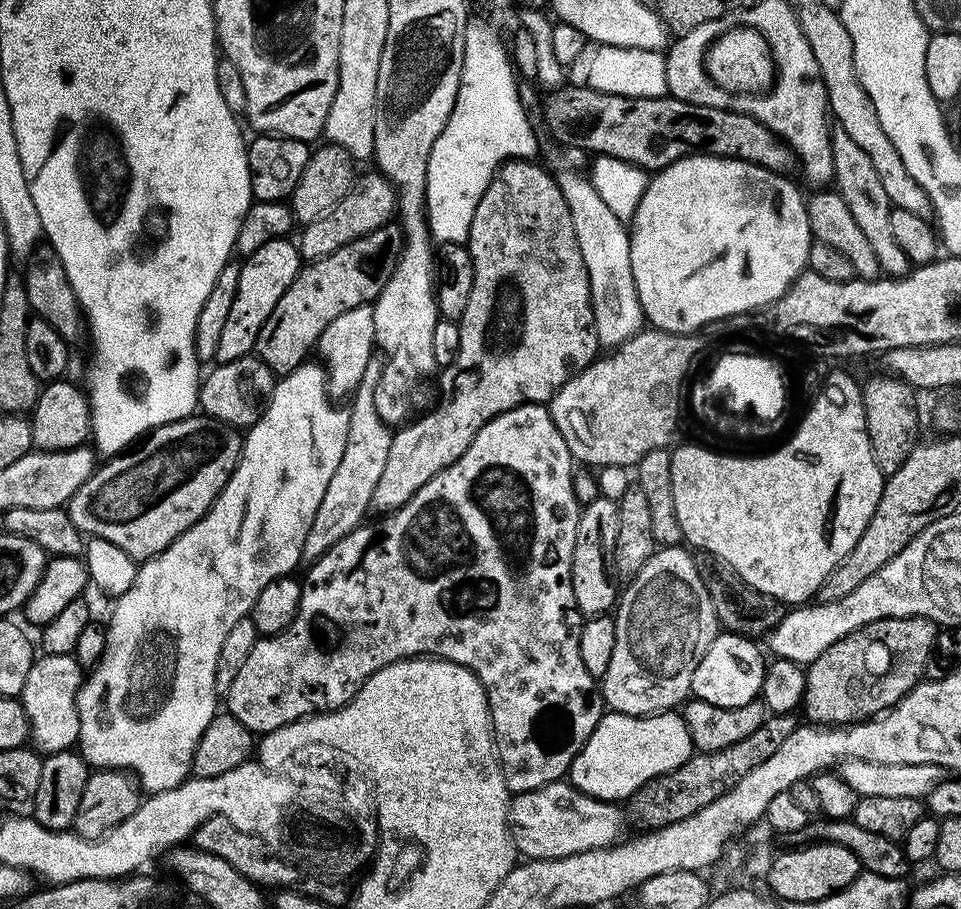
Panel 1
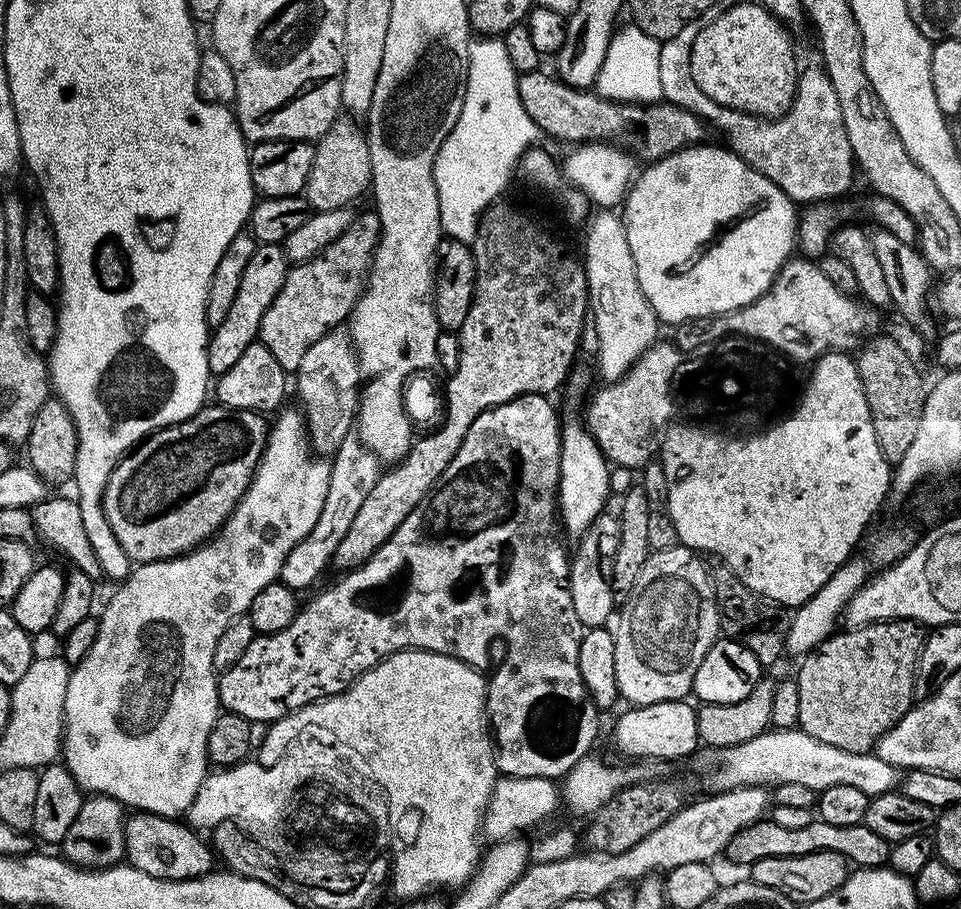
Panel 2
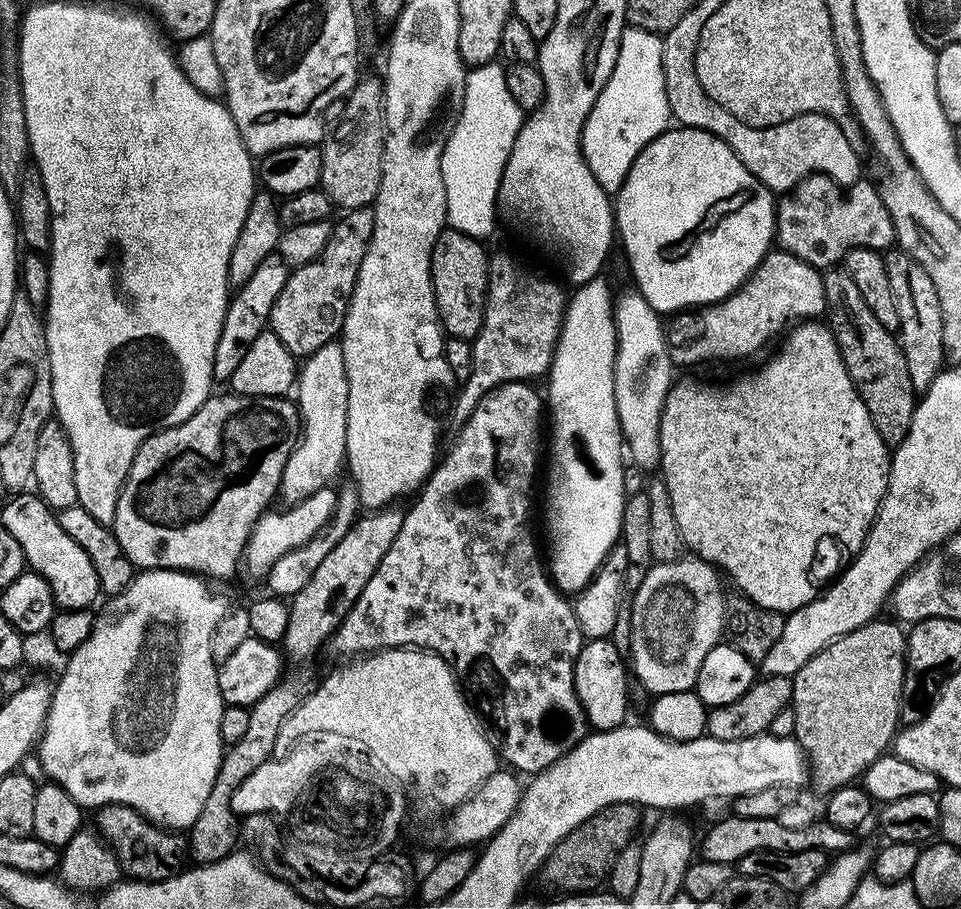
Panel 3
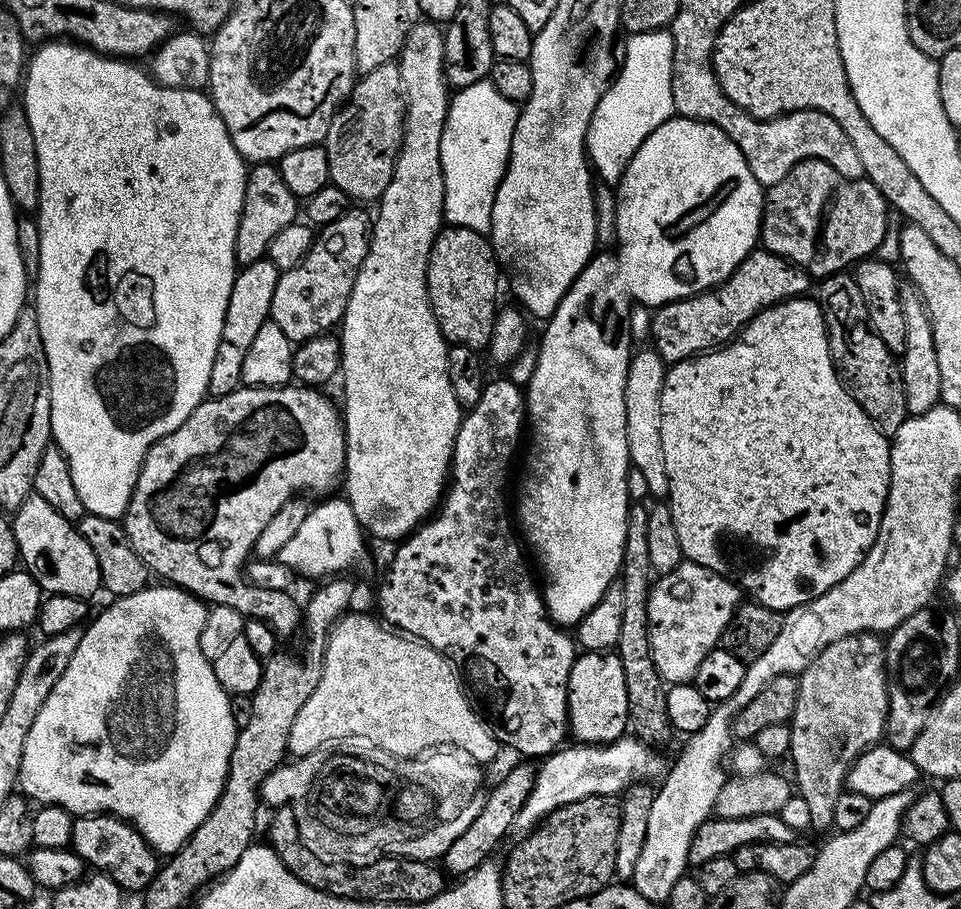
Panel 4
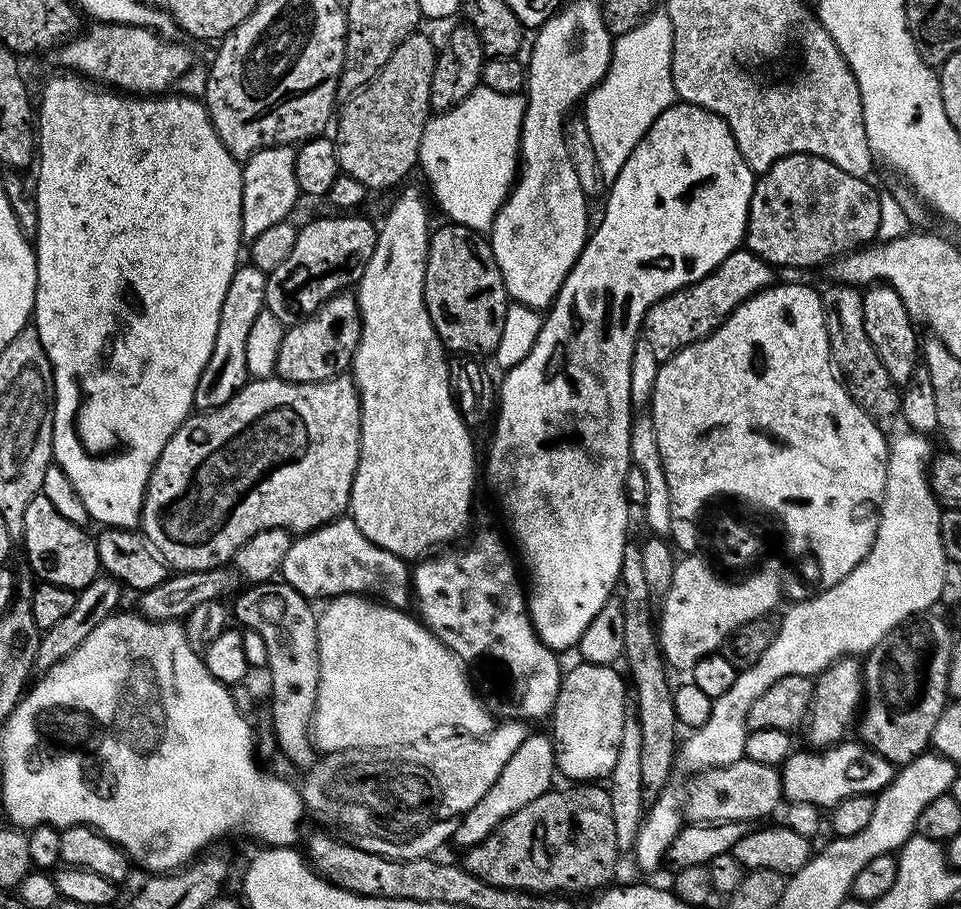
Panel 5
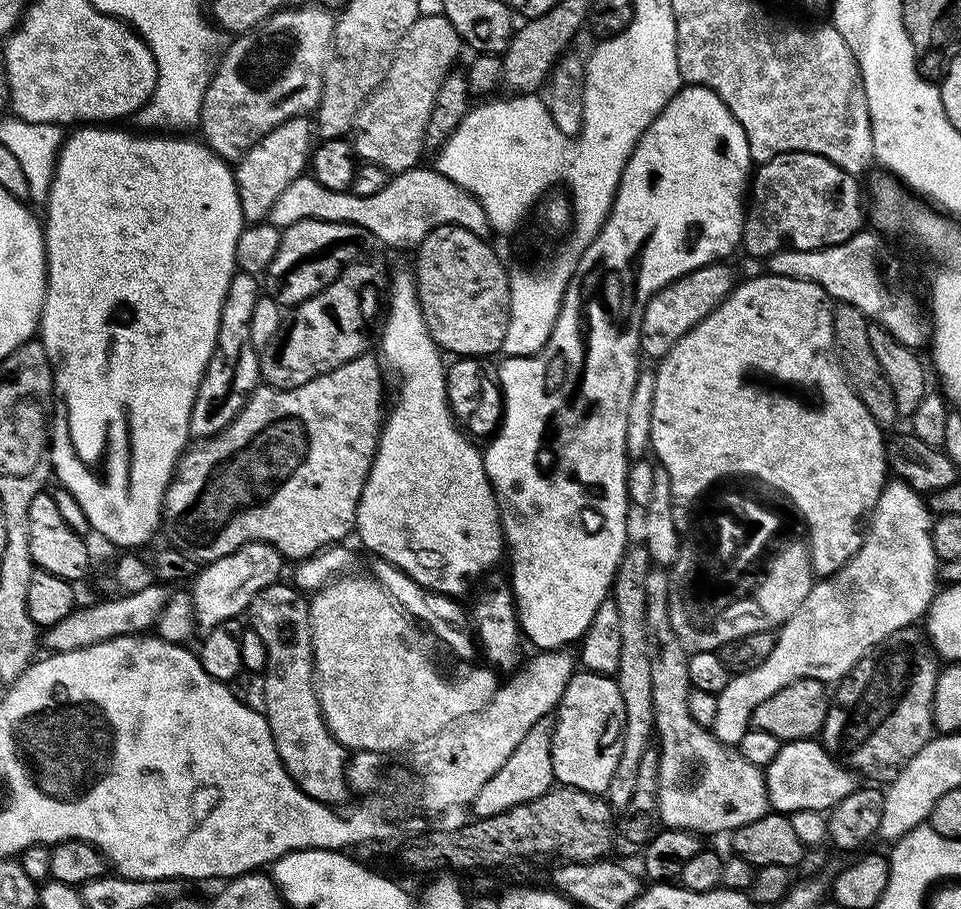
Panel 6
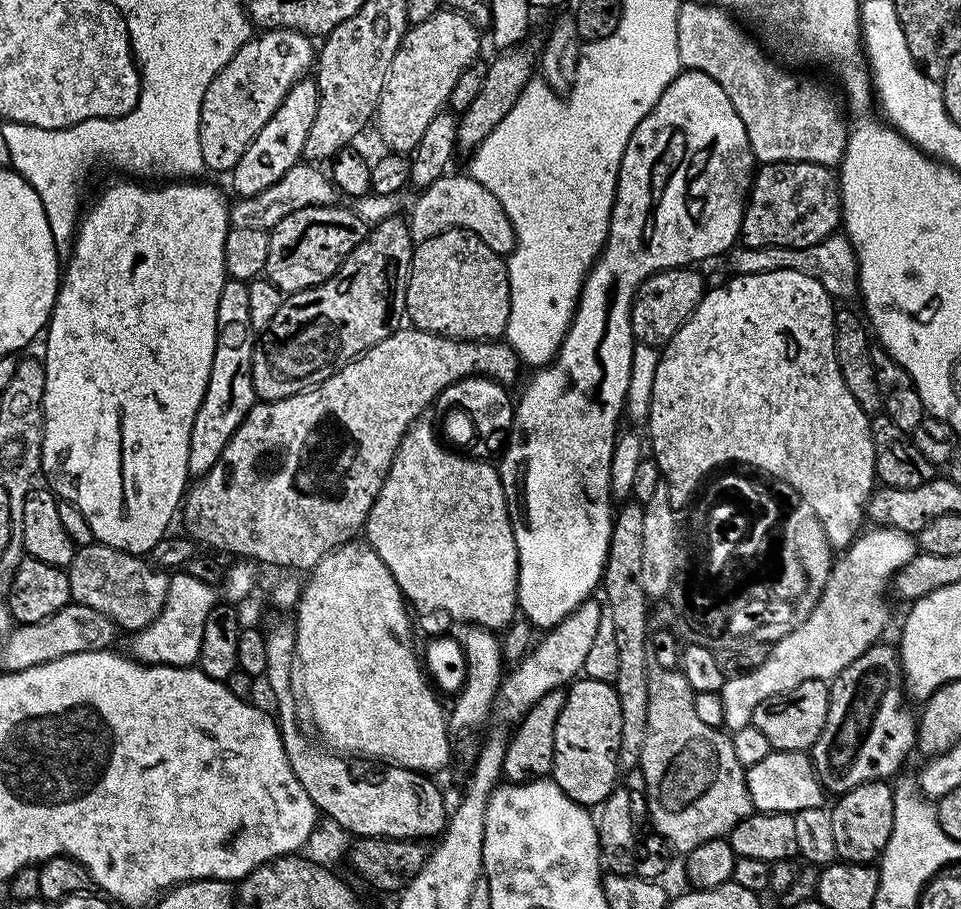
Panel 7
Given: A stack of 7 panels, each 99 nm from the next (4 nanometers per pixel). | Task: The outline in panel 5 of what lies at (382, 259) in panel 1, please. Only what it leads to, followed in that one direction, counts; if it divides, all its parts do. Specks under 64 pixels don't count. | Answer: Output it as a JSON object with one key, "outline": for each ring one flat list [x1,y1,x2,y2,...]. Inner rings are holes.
{"outline":[[332,214,309,224,300,224,294,238,294,250,290,258,278,266,278,270,267,273,266,311,274,314,285,326,297,324,313,316,331,296,359,285,362,274,374,254,377,225,371,224,360,214]]}

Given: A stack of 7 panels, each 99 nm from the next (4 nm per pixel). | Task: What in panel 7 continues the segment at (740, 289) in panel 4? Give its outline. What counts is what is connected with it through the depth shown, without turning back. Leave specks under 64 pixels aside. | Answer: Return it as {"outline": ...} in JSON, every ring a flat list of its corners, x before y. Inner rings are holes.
{"outline":[[696,266,667,268,654,273,646,278,646,282,642,282,642,286,638,286,632,303,632,335,643,347,663,349,690,318,706,291,704,276,700,270]]}

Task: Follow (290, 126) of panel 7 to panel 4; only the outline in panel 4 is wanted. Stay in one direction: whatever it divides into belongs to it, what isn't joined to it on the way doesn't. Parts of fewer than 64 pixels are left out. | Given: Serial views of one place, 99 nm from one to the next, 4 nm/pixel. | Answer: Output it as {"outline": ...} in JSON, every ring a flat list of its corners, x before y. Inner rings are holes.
{"outline":[[272,162,255,165,248,173,244,205,238,222,238,234,234,238,237,265,243,266,265,259,270,242,274,242,275,236,281,230,286,230,286,226,297,223,297,220,298,198,292,193,290,186,282,182,279,167]]}

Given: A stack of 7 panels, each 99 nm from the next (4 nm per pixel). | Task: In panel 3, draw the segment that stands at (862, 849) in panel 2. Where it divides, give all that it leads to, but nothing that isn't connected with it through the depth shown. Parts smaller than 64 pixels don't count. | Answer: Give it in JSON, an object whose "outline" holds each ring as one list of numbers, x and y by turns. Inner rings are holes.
{"outline":[[730,814,730,817,716,823,706,834,702,842,701,859,710,862,722,862,723,864,735,864,754,852,788,852,798,853,800,850,822,849,829,854,847,852,853,847,853,833,846,830,838,830,825,820,817,820,806,826,805,830,787,829,774,819,742,818]]}

